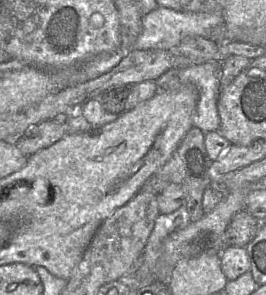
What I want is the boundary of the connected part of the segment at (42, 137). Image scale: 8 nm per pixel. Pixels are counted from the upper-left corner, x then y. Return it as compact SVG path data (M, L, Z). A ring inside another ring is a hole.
M67 117L44 120L16 139L16 147L27 157L47 148L68 134Z

